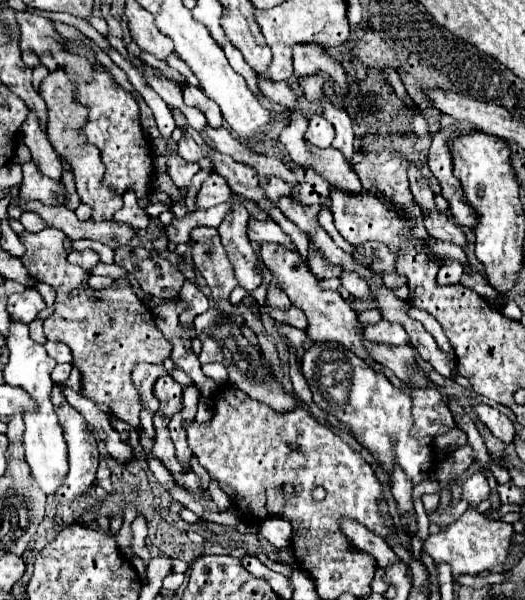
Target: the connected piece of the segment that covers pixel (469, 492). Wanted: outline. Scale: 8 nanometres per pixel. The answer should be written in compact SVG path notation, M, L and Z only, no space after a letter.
M482 472L474 474L472 478L468 478L464 484L462 484L462 492L460 492L462 498L468 500L468 504L480 504L482 500L486 500L490 496L490 486L486 484L486 476Z

